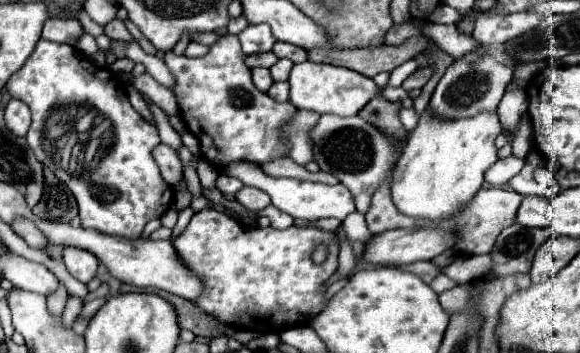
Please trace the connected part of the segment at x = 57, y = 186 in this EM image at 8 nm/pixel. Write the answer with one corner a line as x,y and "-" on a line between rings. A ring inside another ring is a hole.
44,169
44,175
46,175
44,195
32,209
34,215
54,223
70,223
78,215
74,195
62,181
56,179
56,175
50,169

